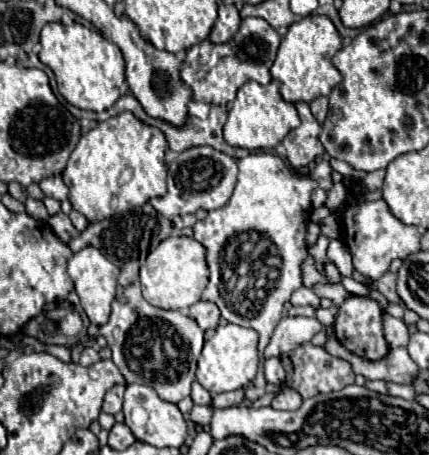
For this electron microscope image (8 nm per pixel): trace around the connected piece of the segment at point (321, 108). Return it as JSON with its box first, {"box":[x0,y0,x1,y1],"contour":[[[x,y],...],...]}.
{"box":[309,96,327,124],"contour":[[[327,96],[315,98],[309,106],[311,106],[311,112],[315,114],[315,118],[323,124],[323,120],[325,120],[325,116],[327,116]]]}

